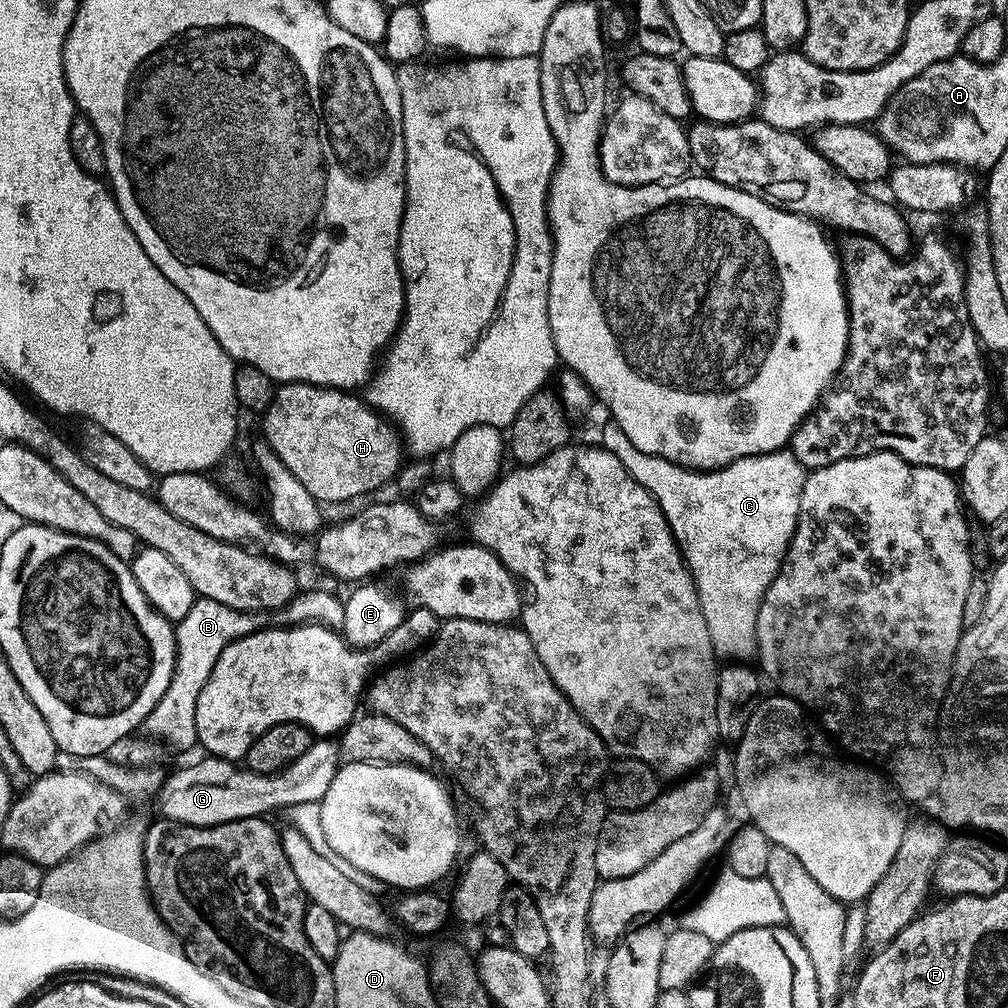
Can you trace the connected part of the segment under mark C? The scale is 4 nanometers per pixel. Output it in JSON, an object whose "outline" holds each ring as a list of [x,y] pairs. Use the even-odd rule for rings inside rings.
{"outline":[[[608,422],[599,443],[615,454],[639,484],[652,492],[668,524],[672,526],[676,543],[680,545],[688,568],[692,571],[702,612],[719,655],[728,656],[724,658],[748,658],[744,656],[750,655],[752,651],[755,653],[758,648],[756,623],[760,603],[770,582],[774,582],[780,572],[792,536],[796,533],[802,490],[809,469],[804,467],[803,462],[791,450],[747,456],[735,460],[733,464],[727,464],[725,468],[685,468],[684,465],[661,456],[646,454],[646,450],[638,450],[638,446],[634,446],[634,442],[630,442],[630,438],[622,434],[615,422]]]}

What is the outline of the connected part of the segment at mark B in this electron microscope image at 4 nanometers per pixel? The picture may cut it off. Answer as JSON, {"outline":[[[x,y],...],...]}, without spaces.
{"outline":[[[306,590],[299,591],[294,599],[286,606],[275,610],[264,609],[262,611],[238,611],[232,607],[224,606],[220,602],[204,597],[197,597],[192,605],[190,613],[180,620],[174,628],[176,633],[176,660],[175,668],[172,670],[171,680],[166,692],[162,694],[151,712],[147,714],[142,723],[145,733],[152,738],[158,739],[161,743],[178,746],[184,750],[193,748],[197,745],[197,723],[194,722],[194,714],[197,713],[197,698],[202,686],[209,680],[210,671],[214,668],[221,650],[236,637],[249,636],[252,633],[260,632],[263,628],[272,627],[292,627],[293,624],[300,623],[321,623],[328,628],[340,630],[344,624],[344,600],[326,590]]]}

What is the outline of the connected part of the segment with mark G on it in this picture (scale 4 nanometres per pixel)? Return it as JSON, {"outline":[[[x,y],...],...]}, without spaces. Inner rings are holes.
{"outline":[[[332,738],[313,739],[305,752],[284,765],[279,772],[254,772],[247,766],[218,756],[205,755],[203,759],[165,778],[156,796],[159,815],[163,819],[190,826],[214,826],[238,818],[264,816],[275,808],[287,810],[298,802],[318,802],[330,788],[340,760],[337,741]]]}

